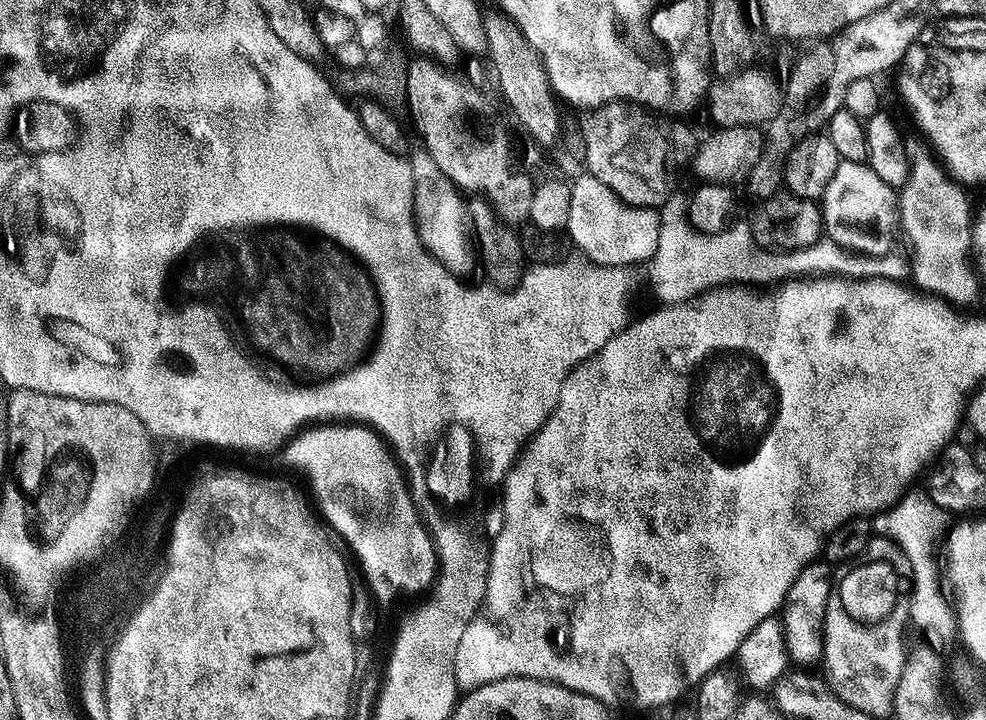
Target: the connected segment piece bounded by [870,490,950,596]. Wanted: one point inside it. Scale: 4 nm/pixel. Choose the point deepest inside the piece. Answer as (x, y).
(914, 523)

